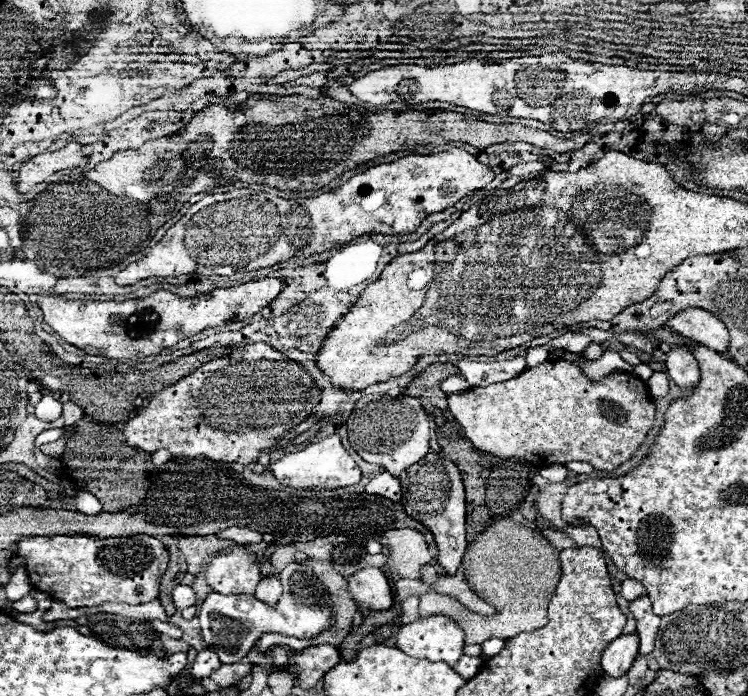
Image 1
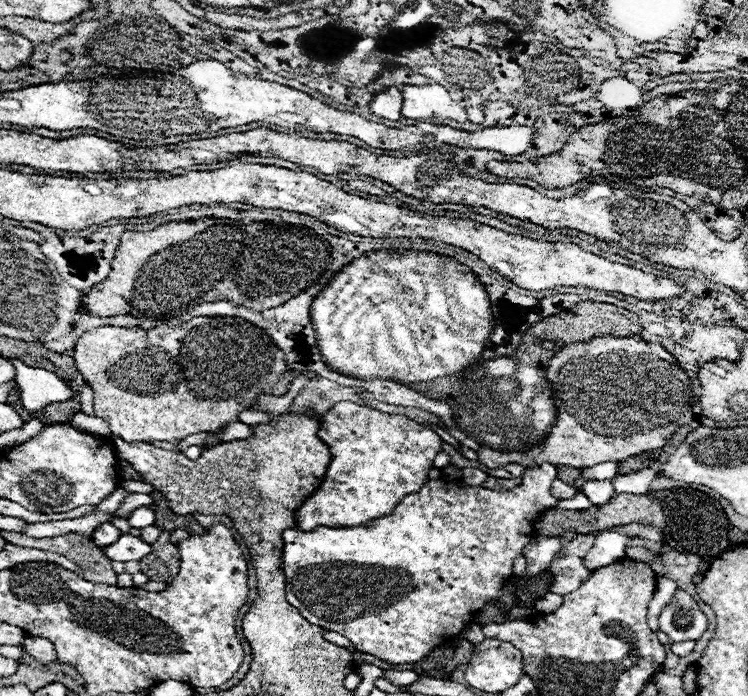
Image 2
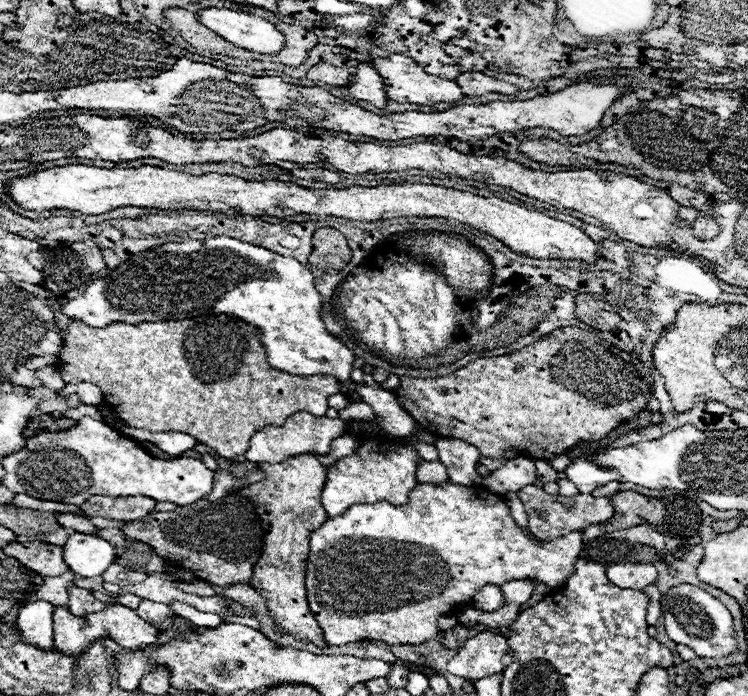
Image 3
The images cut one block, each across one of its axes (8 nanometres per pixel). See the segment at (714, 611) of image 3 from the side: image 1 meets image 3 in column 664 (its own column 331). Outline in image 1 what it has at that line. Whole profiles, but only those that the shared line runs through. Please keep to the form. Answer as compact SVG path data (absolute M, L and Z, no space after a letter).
M300 562L288 564L280 572L280 580L284 592L274 608L250 594L226 596L212 592L206 596L198 616L202 626L202 636L208 642L208 648L218 654L222 664L234 664L240 658L244 658L252 650L254 642L258 642L264 634L282 634L298 640L308 640L332 628L336 616L334 596L326 590L322 580L312 572L310 566Z

